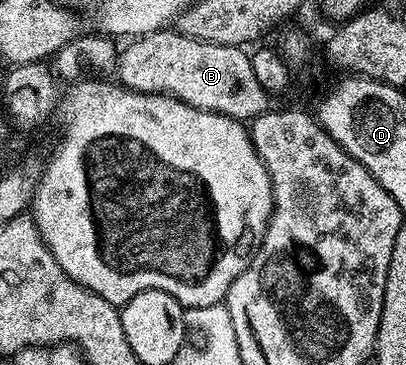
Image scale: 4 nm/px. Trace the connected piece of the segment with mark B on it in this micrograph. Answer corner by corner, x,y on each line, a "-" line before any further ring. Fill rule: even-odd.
175,30
151,32
149,36
133,39
129,44
132,45
125,52
123,49
119,53
114,76
117,76
115,79
123,87
130,88
133,92
156,92
160,96
172,96
195,108
201,108
207,112
217,112
245,122
251,122
263,112
269,111
270,94
258,82
258,77
254,74
252,57
243,47
195,40

